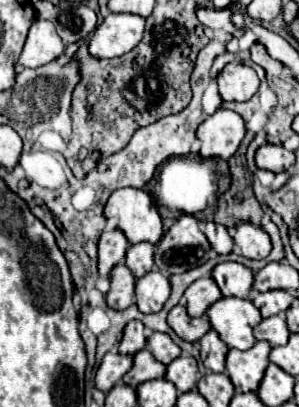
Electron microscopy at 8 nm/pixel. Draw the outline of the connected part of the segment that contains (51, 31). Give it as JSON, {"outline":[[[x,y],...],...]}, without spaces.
{"outline":[[[36,20],[28,32],[28,40],[18,58],[24,68],[38,68],[56,60],[64,52],[64,44],[56,34],[56,28],[48,20]]]}

